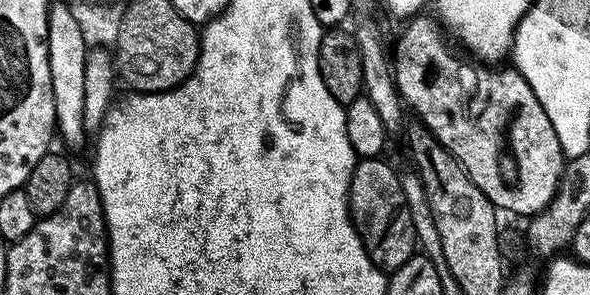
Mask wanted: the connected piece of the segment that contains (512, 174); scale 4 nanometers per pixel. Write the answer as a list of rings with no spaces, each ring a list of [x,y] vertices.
[[[429,16],[411,17],[401,27],[398,42],[392,45],[392,72],[398,88],[398,95],[415,113],[417,120],[432,131],[432,135],[466,169],[466,174],[484,191],[484,195],[494,205],[495,210],[507,209],[529,219],[539,213],[556,195],[558,181],[562,178],[564,158],[562,148],[552,131],[540,99],[528,87],[528,83],[513,67],[486,67],[474,81],[470,98],[462,102],[462,61],[450,50],[451,42],[447,34]]]

